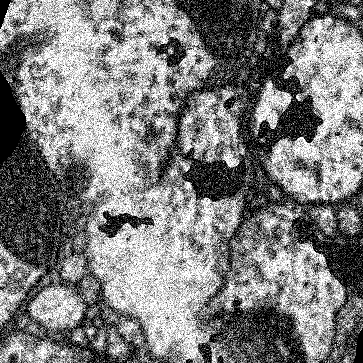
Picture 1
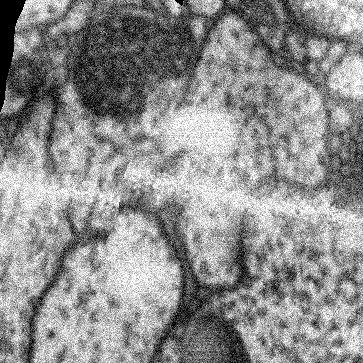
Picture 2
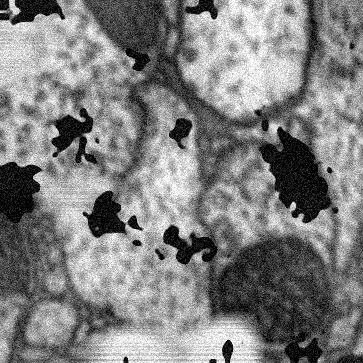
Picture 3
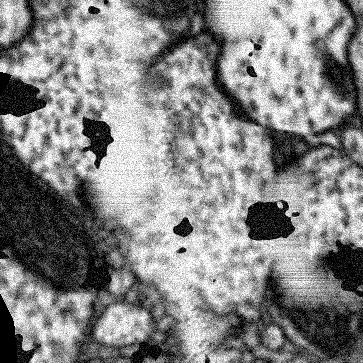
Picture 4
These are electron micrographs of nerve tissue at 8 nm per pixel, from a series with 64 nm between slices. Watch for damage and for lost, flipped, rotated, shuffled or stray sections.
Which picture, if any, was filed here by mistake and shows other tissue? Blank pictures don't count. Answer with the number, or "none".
none

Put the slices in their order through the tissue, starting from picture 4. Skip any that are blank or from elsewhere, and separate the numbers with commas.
4, 1, 2, 3

